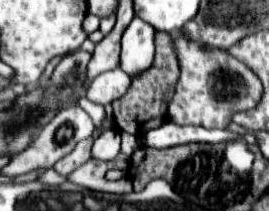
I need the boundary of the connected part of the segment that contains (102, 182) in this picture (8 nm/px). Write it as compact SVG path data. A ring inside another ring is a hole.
M122 152L112 161L98 161L98 159L90 159L86 165L78 167L76 171L72 171L68 175L68 181L82 185L91 191L102 191L102 193L130 193L133 191L132 180L129 177L124 177L120 180L108 181L106 173L114 168L128 168L129 157Z

